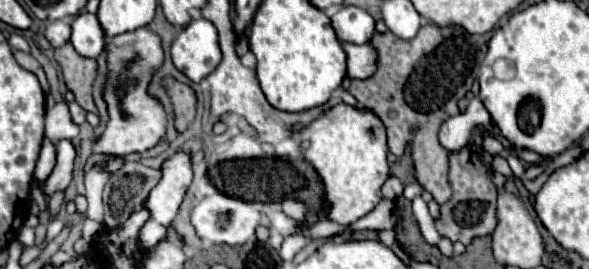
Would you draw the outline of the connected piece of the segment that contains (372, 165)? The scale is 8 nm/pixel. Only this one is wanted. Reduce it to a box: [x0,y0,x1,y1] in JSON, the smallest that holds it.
[295,104,389,226]

